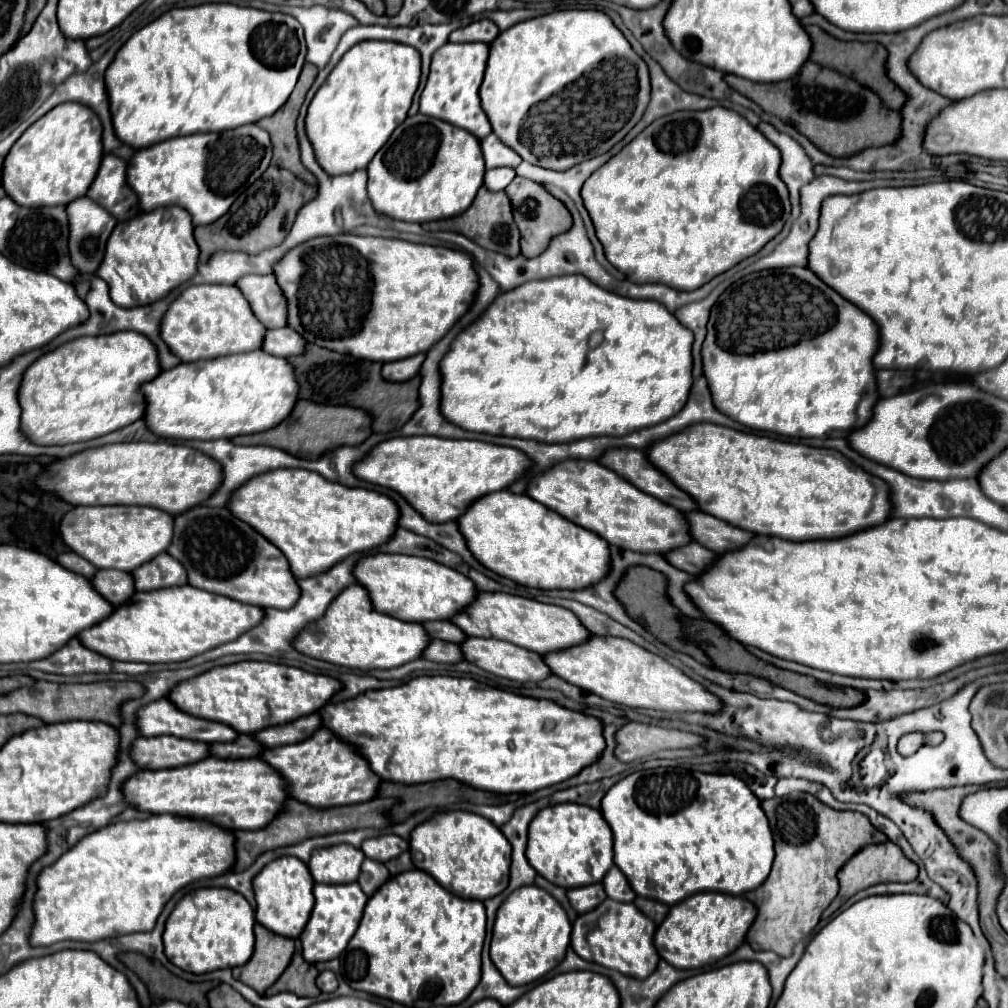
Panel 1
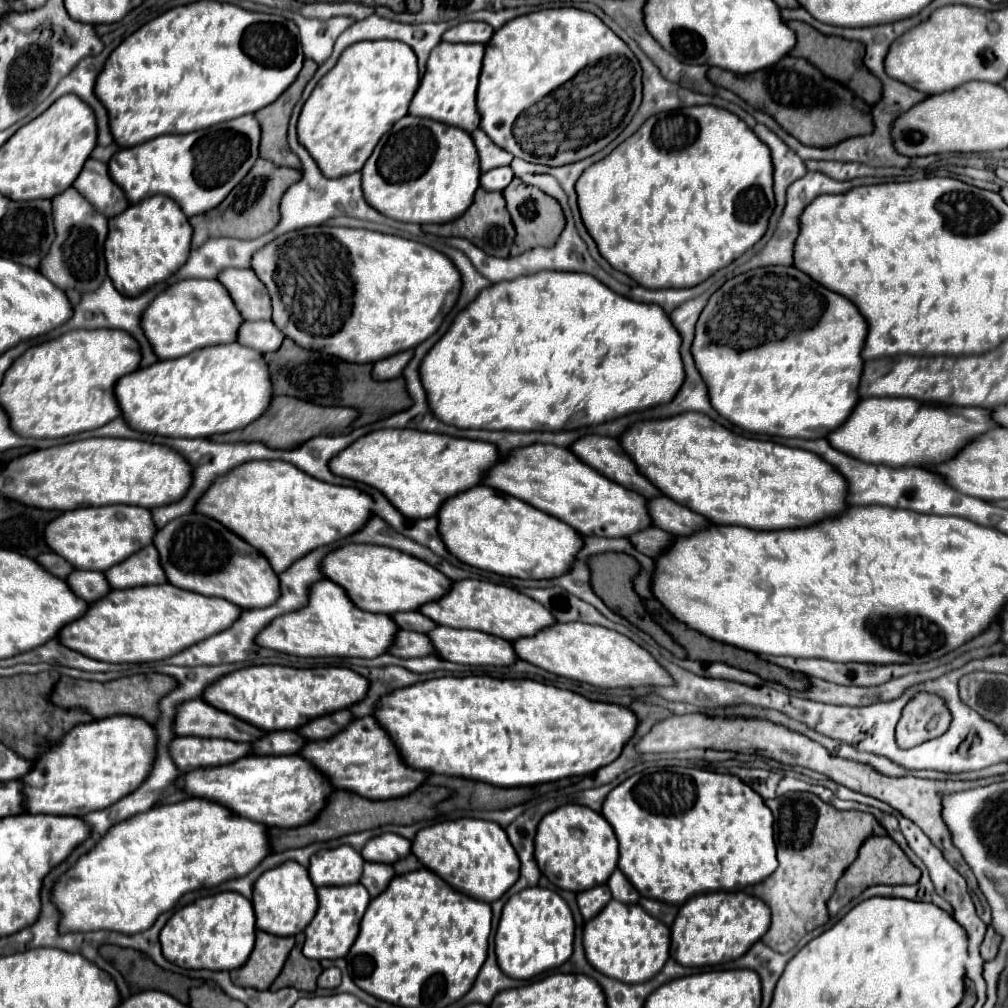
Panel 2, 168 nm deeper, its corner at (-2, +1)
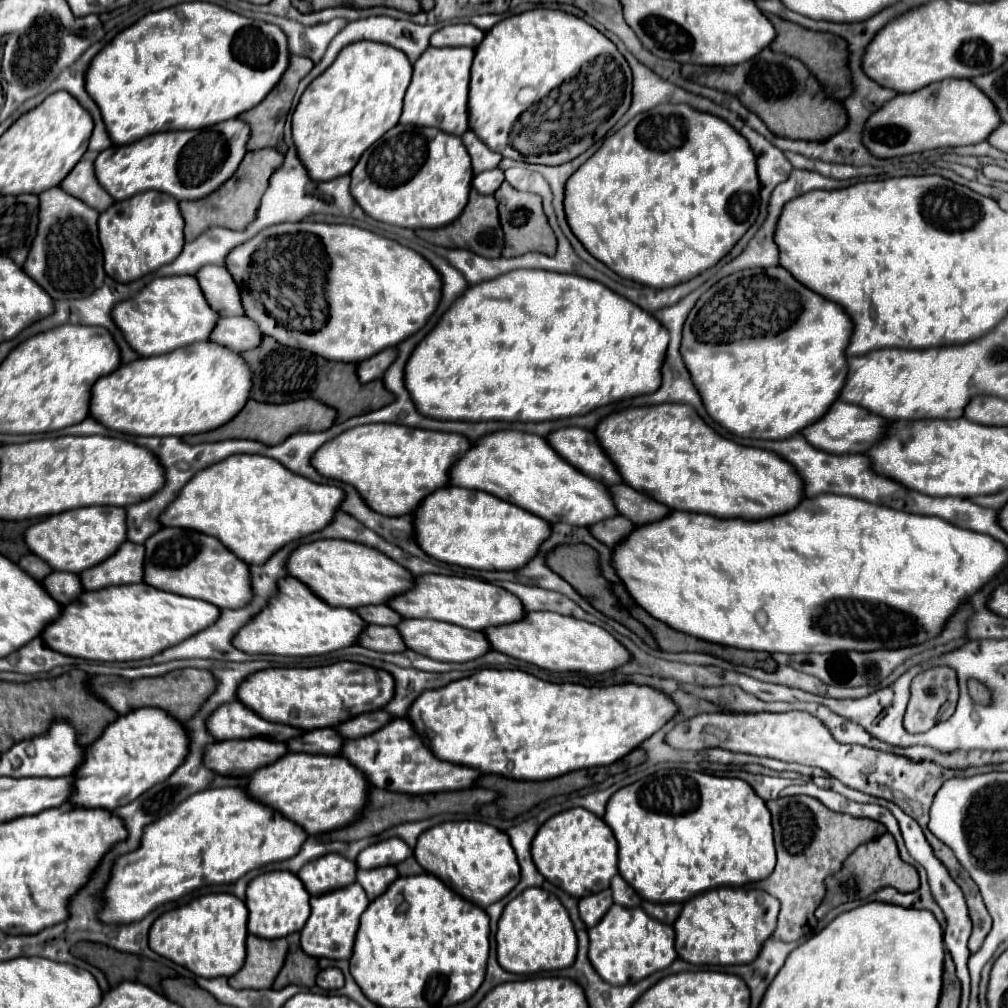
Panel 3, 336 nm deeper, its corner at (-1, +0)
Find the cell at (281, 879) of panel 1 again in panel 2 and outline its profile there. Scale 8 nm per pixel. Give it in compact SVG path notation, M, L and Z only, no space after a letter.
M287 861L279 867L273 867L265 871L253 887L253 909L257 919L257 929L265 933L275 933L279 937L289 937L301 933L313 919L317 911L317 895L315 887L309 879L309 873L305 867L301 867L295 861Z

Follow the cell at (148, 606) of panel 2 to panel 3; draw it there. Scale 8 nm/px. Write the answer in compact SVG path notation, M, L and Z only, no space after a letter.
M144 582L134 586L112 586L106 590L84 592L78 600L74 600L72 604L66 604L58 622L52 622L50 626L46 626L46 630L42 632L42 638L46 646L66 656L94 660L94 662L132 662L132 660L152 658L160 650L176 646L178 642L198 634L198 630L206 630L206 626L218 620L218 614L220 614L220 608L210 602L158 590Z

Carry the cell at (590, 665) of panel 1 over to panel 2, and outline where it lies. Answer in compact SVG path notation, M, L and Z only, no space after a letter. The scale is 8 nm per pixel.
M555 623L551 629L543 629L539 637L527 637L527 641L511 641L519 659L529 661L549 673L585 681L597 687L637 687L637 685L671 685L667 671L641 649L629 637L589 623Z

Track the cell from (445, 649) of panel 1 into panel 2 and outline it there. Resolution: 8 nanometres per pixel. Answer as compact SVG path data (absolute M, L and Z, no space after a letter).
M399 629L399 633L395 635L395 645L391 645L391 649L387 649L387 653L395 655L395 657L409 659L409 657L433 655L435 651L433 651L433 645L425 633Z

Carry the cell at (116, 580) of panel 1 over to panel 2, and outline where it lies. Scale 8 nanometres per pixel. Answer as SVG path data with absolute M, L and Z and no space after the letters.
M75 569L71 577L67 577L67 585L71 585L71 589L75 589L75 595L83 597L83 601L87 603L97 601L111 591L101 571L77 571Z

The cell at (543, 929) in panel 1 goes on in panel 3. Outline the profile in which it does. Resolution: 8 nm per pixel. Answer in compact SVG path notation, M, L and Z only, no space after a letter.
M526 888L502 912L496 932L498 962L506 972L532 974L546 970L562 970L572 966L576 958L576 932L568 910L558 896L542 888Z

